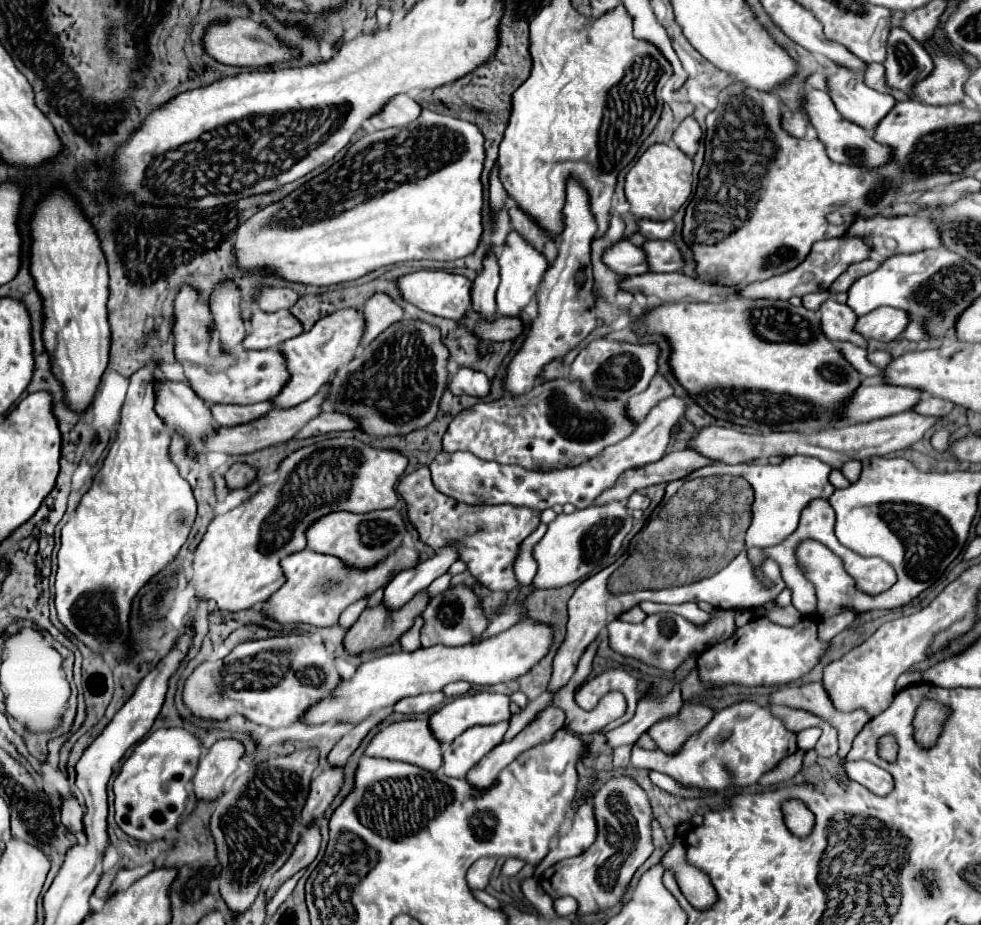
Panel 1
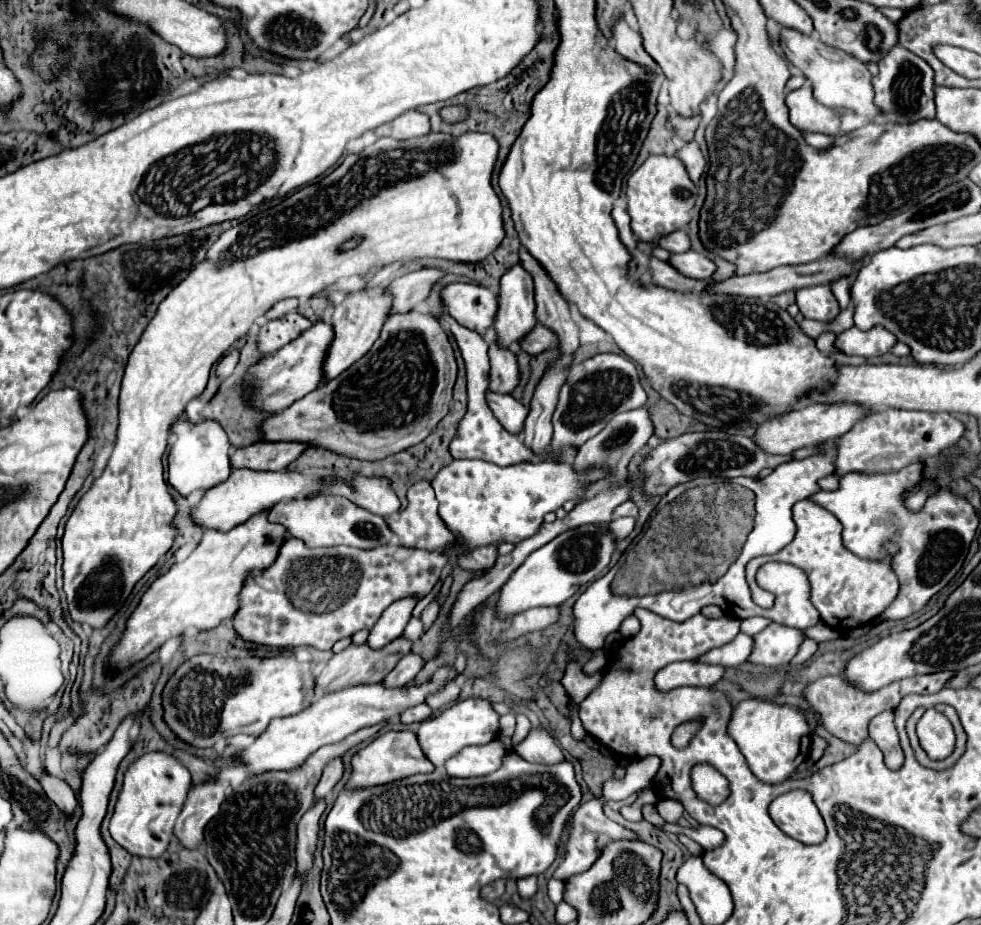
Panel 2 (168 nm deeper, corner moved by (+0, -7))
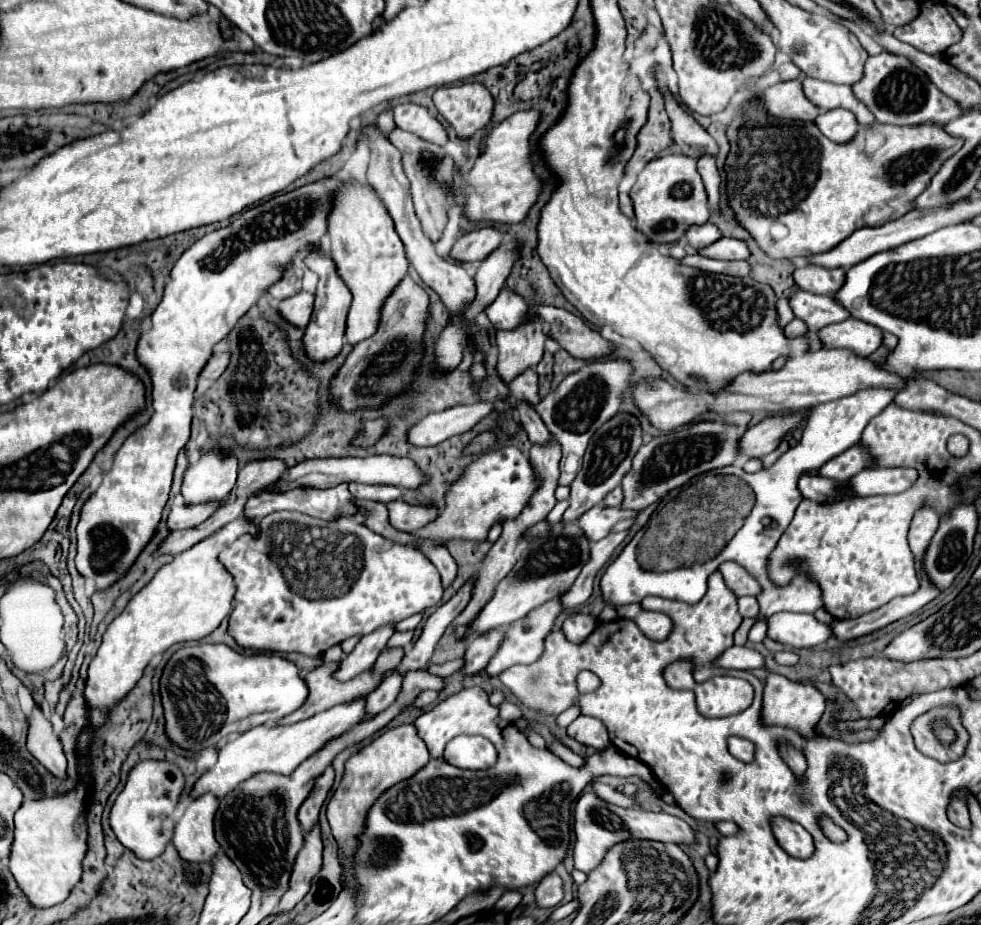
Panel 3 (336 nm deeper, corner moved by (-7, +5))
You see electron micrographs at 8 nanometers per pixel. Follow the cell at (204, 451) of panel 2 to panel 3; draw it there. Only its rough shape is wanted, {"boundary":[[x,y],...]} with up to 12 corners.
{"boundary":[[214,450],[186,470],[186,504],[224,500],[238,472]]}

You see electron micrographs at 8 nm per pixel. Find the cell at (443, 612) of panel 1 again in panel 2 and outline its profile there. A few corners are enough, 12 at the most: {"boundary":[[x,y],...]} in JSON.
{"boundary":[[409,652],[387,674],[385,686],[405,686],[425,666],[423,656]]}

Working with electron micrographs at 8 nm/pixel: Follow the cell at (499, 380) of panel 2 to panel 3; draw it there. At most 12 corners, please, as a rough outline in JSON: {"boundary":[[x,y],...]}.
{"boundary":[[522,372],[510,382],[510,392],[516,402],[536,406],[538,374]]}

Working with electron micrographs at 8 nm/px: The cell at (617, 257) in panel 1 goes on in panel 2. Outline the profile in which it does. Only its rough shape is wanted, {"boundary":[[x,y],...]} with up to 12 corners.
{"boundary":[[649,258],[653,284],[679,292],[701,292],[713,280],[693,280],[667,262]]}

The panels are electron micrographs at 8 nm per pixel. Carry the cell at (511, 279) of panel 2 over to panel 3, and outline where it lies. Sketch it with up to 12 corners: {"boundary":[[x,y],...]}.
{"boundary":[[544,324],[498,330],[496,374],[510,384],[544,356]]}

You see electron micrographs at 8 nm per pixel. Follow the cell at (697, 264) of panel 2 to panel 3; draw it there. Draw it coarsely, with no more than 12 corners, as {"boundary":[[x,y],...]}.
{"boundary":[[720,238],[700,250],[706,258],[748,260],[744,240]]}

